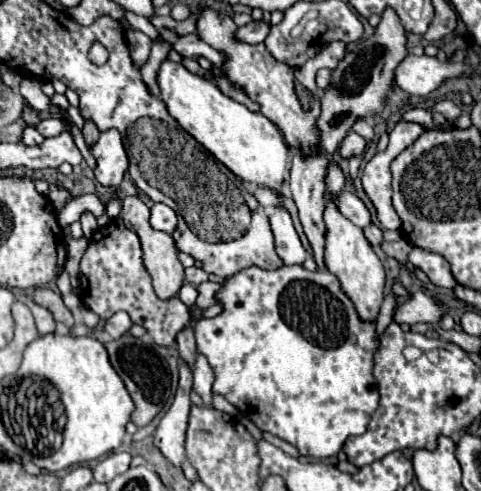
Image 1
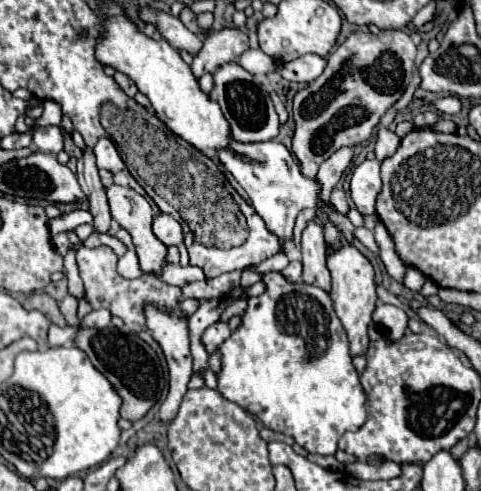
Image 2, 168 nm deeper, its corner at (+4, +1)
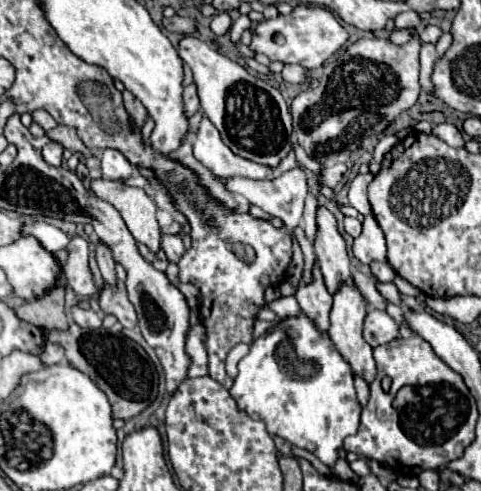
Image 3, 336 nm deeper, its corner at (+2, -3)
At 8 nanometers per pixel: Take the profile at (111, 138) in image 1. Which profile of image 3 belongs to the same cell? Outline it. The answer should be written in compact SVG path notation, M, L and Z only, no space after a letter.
M106 148L102 152L102 176L110 180L126 180L132 174L132 164L124 158L122 152Z

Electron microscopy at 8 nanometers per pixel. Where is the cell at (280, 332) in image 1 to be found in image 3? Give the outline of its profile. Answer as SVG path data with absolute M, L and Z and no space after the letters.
M304 312L296 318L280 320L276 328L254 340L250 352L238 362L238 376L230 394L236 398L242 412L246 412L252 420L262 420L266 424L270 436L280 436L290 444L312 452L330 468L338 458L346 456L342 442L360 426L360 404L354 390L352 370L334 348L328 334L320 332Z

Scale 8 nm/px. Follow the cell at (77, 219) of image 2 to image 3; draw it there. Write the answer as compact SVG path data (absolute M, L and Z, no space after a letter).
M28 222L22 226L22 232L36 236L40 244L50 252L58 252L68 244L68 236L60 228L46 222Z

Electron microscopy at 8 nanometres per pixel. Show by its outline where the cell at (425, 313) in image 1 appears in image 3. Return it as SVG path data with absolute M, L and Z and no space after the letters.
M372 310L364 320L364 340L376 348L398 338L398 324L384 310Z

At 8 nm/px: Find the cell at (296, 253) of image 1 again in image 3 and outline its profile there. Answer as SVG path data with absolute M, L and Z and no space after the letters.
M204 116L200 122L200 128L194 136L194 156L200 160L206 168L210 168L216 176L232 178L232 176L244 176L252 180L264 180L264 178L276 178L282 172L295 168L297 164L296 155L293 150L280 162L278 168L268 168L256 162L250 162L246 158L236 156L222 140L214 124Z

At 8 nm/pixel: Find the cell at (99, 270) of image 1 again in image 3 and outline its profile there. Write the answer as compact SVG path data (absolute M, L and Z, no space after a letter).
M118 282L116 290L112 290L110 286L104 286L104 290L100 290L100 308L106 314L114 314L118 318L118 322L124 328L134 328L136 324L136 312L126 296L126 286L124 282Z

